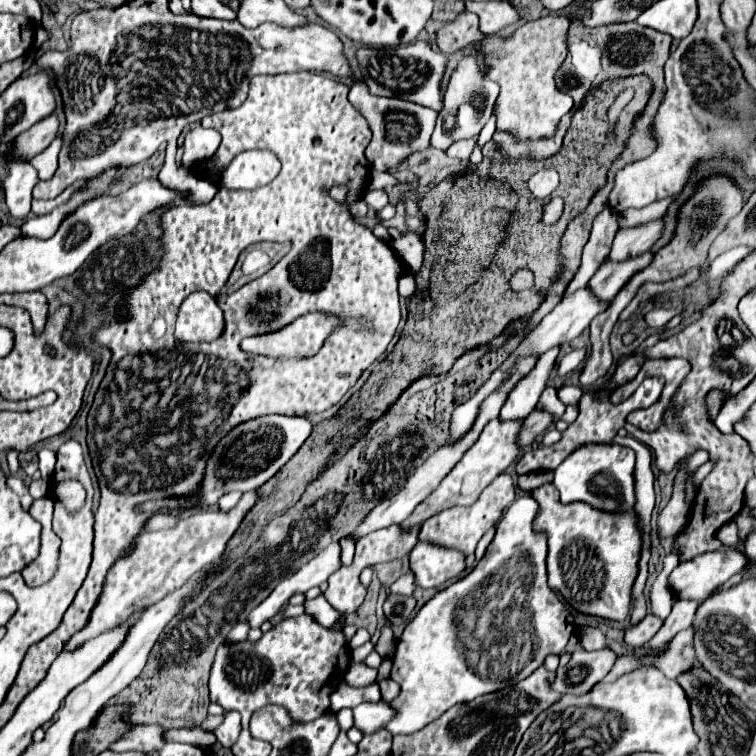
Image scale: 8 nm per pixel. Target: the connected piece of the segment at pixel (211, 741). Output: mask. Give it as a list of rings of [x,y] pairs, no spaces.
[[[182,728],[182,730],[166,730],[164,738],[194,744],[198,748],[212,748],[216,744],[216,736],[208,734],[208,732],[202,732],[200,728],[196,728],[196,730],[186,730],[186,728]]]

